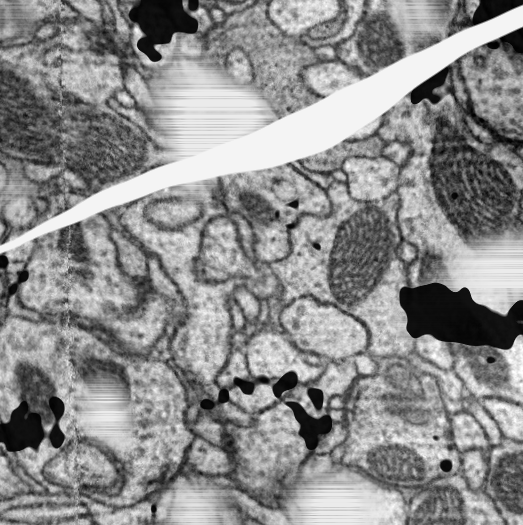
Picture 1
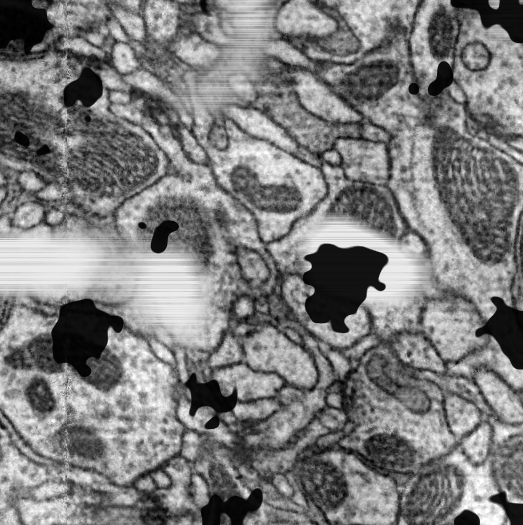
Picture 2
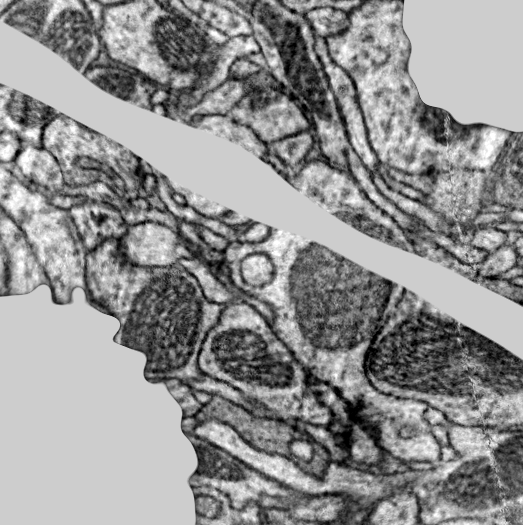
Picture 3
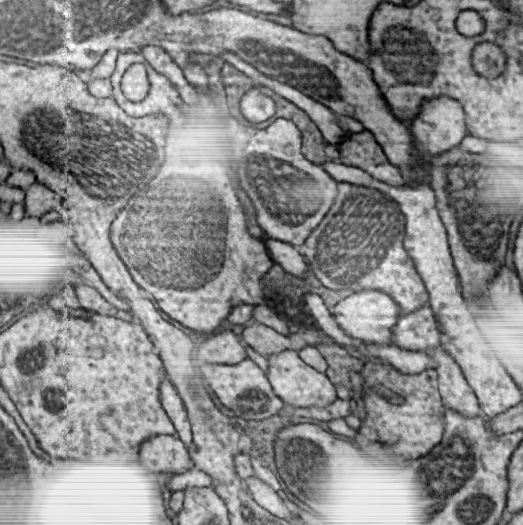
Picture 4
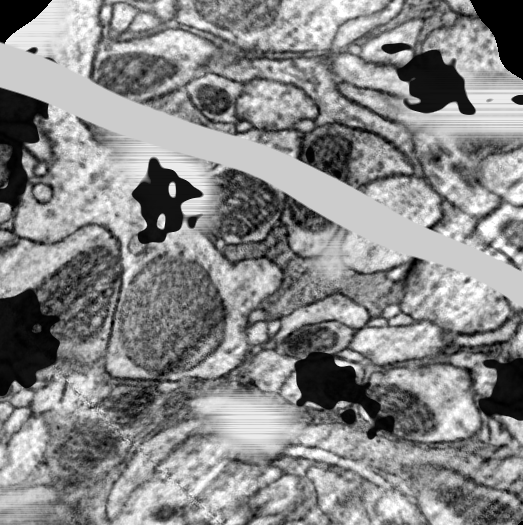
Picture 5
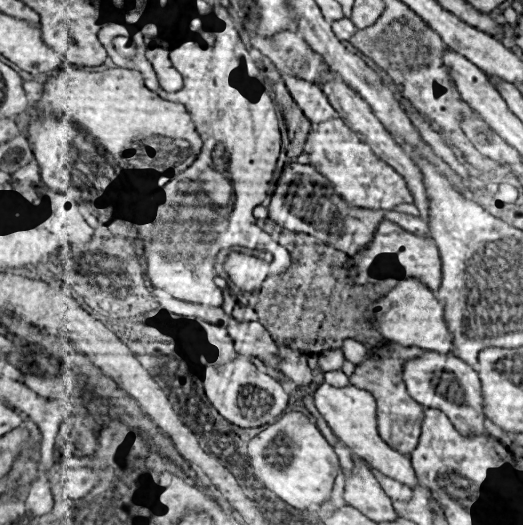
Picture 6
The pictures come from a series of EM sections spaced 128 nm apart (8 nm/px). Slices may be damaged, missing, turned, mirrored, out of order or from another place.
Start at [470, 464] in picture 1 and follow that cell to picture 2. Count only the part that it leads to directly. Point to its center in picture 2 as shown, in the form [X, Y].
[477, 446]

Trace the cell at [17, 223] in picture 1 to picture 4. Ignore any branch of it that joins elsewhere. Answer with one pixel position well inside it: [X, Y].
[40, 200]

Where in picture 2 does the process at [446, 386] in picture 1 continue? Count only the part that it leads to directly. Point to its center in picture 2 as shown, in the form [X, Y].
[413, 350]

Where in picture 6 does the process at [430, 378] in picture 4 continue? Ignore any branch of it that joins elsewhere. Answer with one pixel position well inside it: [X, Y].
[399, 418]

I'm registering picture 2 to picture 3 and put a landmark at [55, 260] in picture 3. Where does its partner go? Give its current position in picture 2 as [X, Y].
[459, 310]

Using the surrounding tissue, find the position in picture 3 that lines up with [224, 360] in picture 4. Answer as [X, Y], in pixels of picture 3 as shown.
[292, 139]

